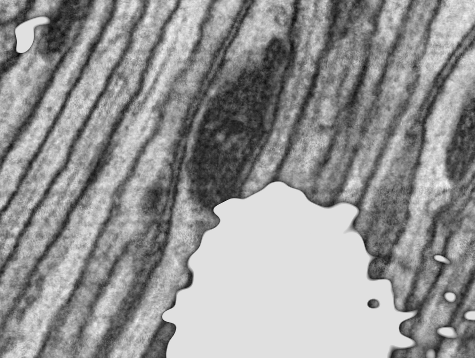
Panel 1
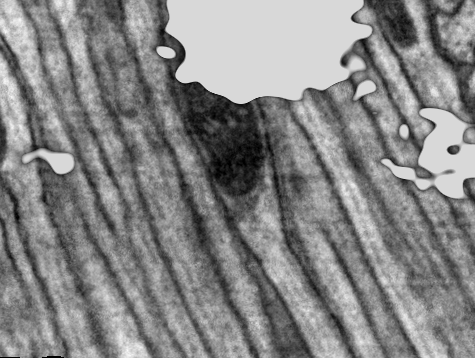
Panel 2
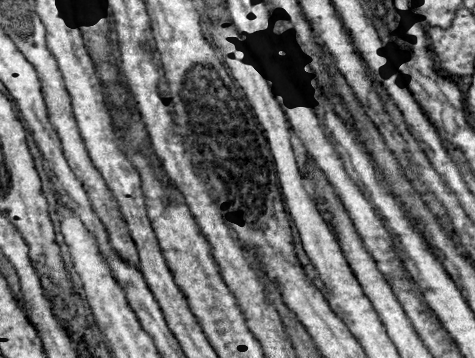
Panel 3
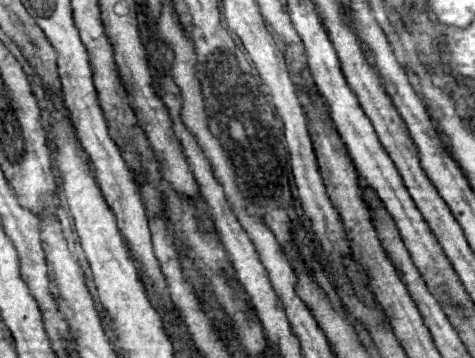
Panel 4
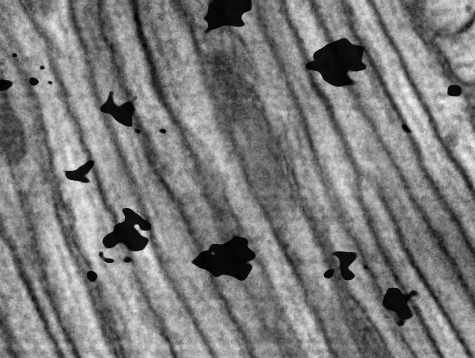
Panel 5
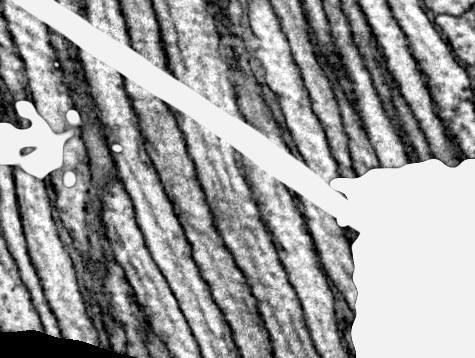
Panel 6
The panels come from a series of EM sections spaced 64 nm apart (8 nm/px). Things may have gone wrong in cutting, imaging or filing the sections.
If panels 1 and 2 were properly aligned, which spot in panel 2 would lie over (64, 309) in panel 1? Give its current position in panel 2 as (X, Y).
(384, 297)

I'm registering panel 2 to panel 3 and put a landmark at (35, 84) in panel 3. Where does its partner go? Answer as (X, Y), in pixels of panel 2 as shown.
(35, 41)

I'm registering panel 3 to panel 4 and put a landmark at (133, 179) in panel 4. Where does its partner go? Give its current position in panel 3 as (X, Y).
(119, 200)

